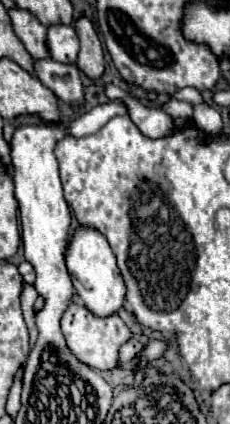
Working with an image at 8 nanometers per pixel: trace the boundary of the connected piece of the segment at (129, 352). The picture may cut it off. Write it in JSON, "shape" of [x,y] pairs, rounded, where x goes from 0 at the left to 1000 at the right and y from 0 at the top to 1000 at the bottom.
{"shape":[[[574,795],[557,809],[539,809],[539,814],[522,818],[522,861],[513,861],[513,866],[548,861],[565,847],[583,847],[609,823],[617,823],[617,809],[609,809],[600,800],[583,800],[583,795]]]}

